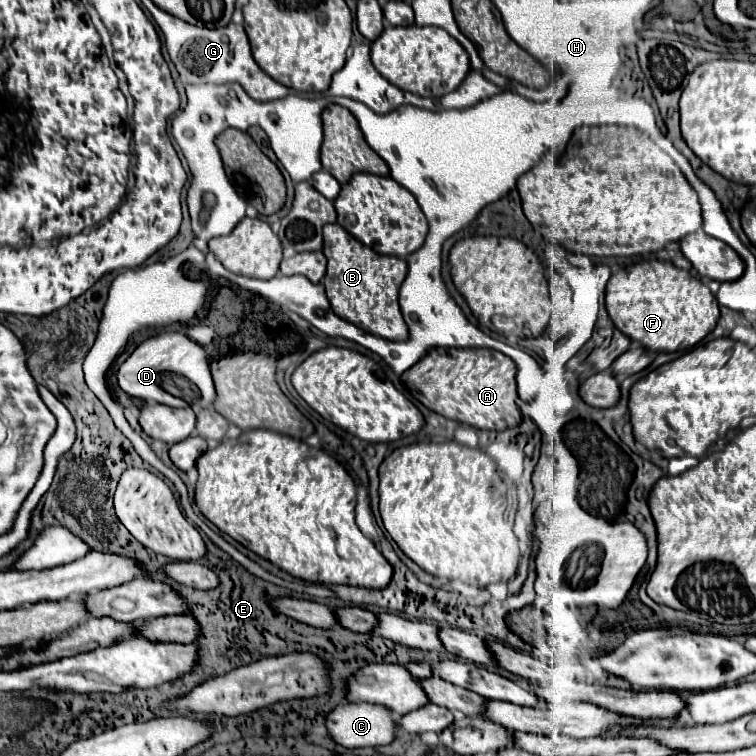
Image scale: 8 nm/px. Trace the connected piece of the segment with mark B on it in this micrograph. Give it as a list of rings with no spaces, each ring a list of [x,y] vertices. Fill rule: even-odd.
[[[329,223],[323,227],[323,241],[323,253],[327,257],[327,273],[323,285],[333,313],[377,337],[405,341],[407,325],[397,303],[399,287],[407,275],[405,259],[375,253],[353,235],[349,235],[339,223]]]

